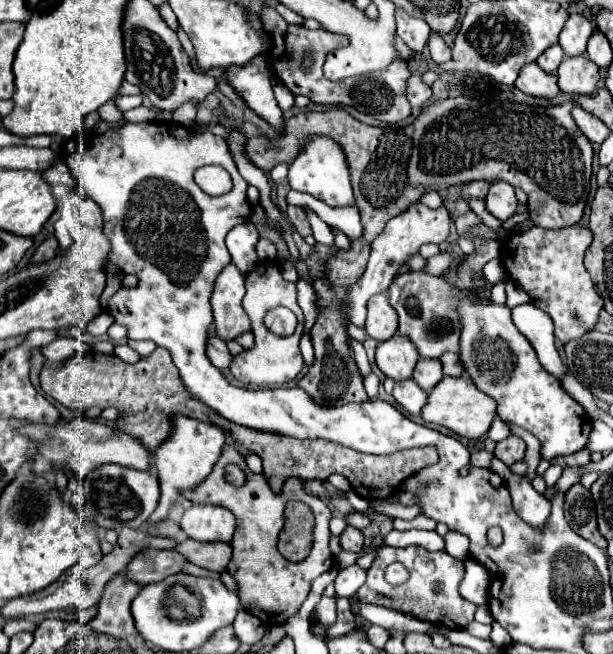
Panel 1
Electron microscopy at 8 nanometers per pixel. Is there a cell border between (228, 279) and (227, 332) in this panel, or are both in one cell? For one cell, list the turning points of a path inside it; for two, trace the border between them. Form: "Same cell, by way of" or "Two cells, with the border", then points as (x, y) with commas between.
Same cell, by way of (223, 299), (223, 330)

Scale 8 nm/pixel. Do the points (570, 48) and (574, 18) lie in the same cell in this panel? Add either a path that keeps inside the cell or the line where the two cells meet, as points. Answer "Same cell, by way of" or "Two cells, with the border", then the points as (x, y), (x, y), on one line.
Same cell, by way of (570, 33)

